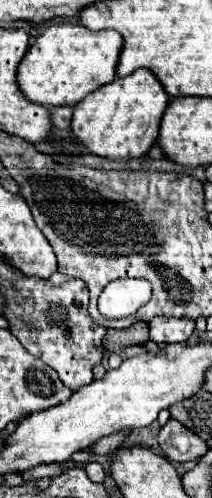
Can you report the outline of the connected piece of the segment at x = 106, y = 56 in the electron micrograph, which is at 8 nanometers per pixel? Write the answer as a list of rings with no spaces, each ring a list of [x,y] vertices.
[[[61,22],[49,26],[23,56],[17,68],[17,86],[23,96],[45,108],[75,106],[89,92],[115,80],[123,36],[113,30],[91,32],[81,24]]]

